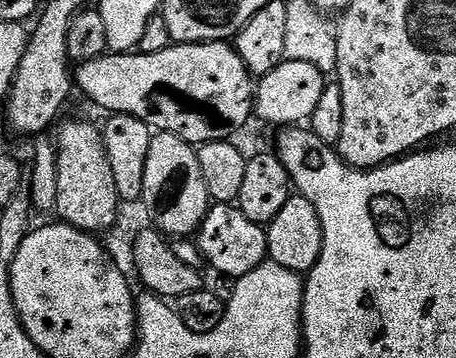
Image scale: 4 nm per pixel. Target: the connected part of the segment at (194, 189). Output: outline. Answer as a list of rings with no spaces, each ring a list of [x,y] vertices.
[[[166,131],[154,134],[151,150],[147,152],[147,174],[143,177],[143,204],[153,218],[152,226],[169,237],[193,237],[207,217],[211,200],[207,193],[207,181],[203,181],[203,169],[199,169],[199,157],[194,144],[183,141]]]

